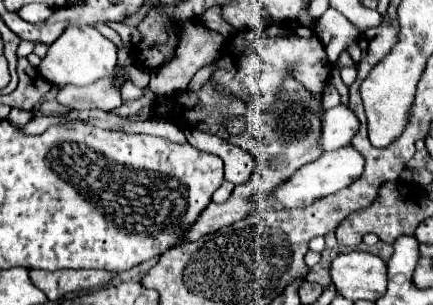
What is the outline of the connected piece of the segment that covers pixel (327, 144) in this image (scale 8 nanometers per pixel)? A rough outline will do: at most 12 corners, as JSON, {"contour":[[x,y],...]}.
{"contour":[[347,105],[327,109],[321,151],[349,145],[357,117]]}

